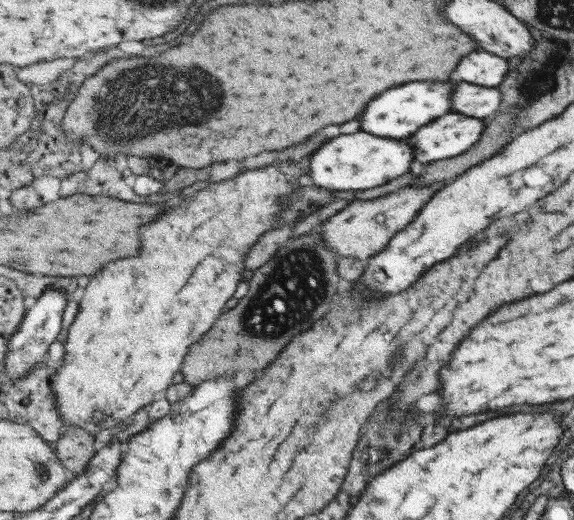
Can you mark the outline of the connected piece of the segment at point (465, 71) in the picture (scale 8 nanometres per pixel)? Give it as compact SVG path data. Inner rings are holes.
M479 50L461 60L453 80L470 82L487 88L497 87L509 74L510 60L491 52Z

